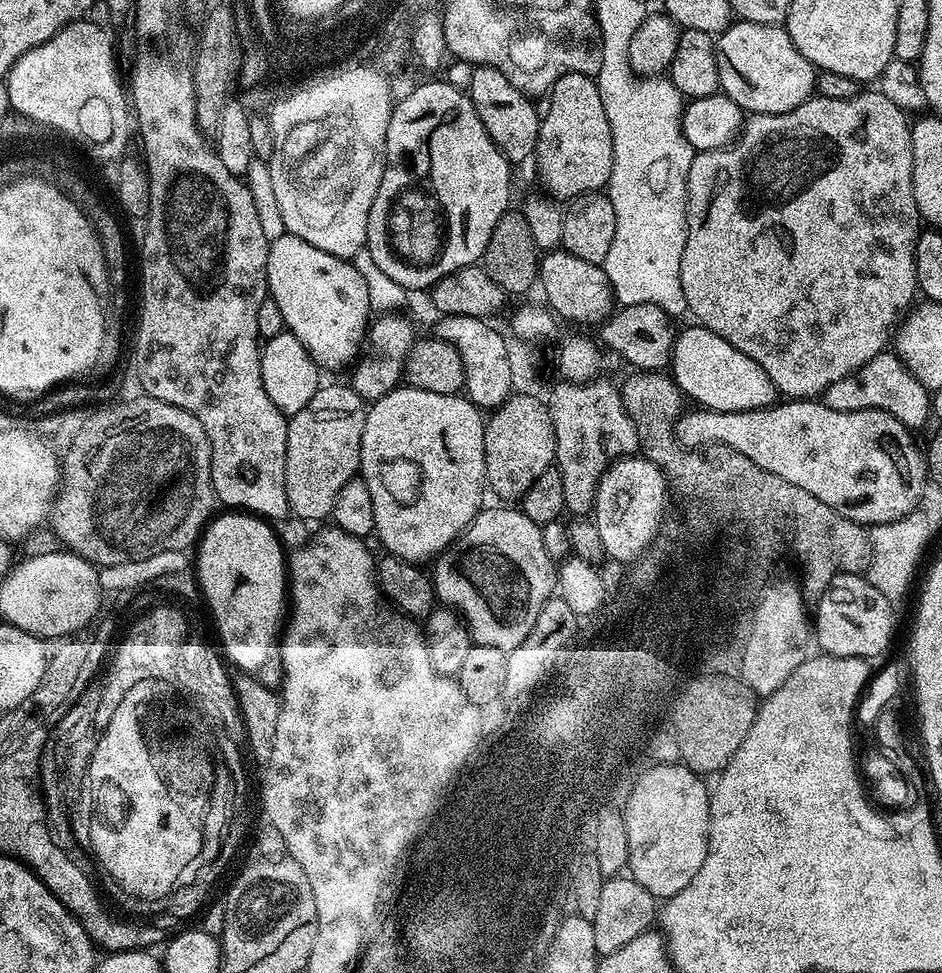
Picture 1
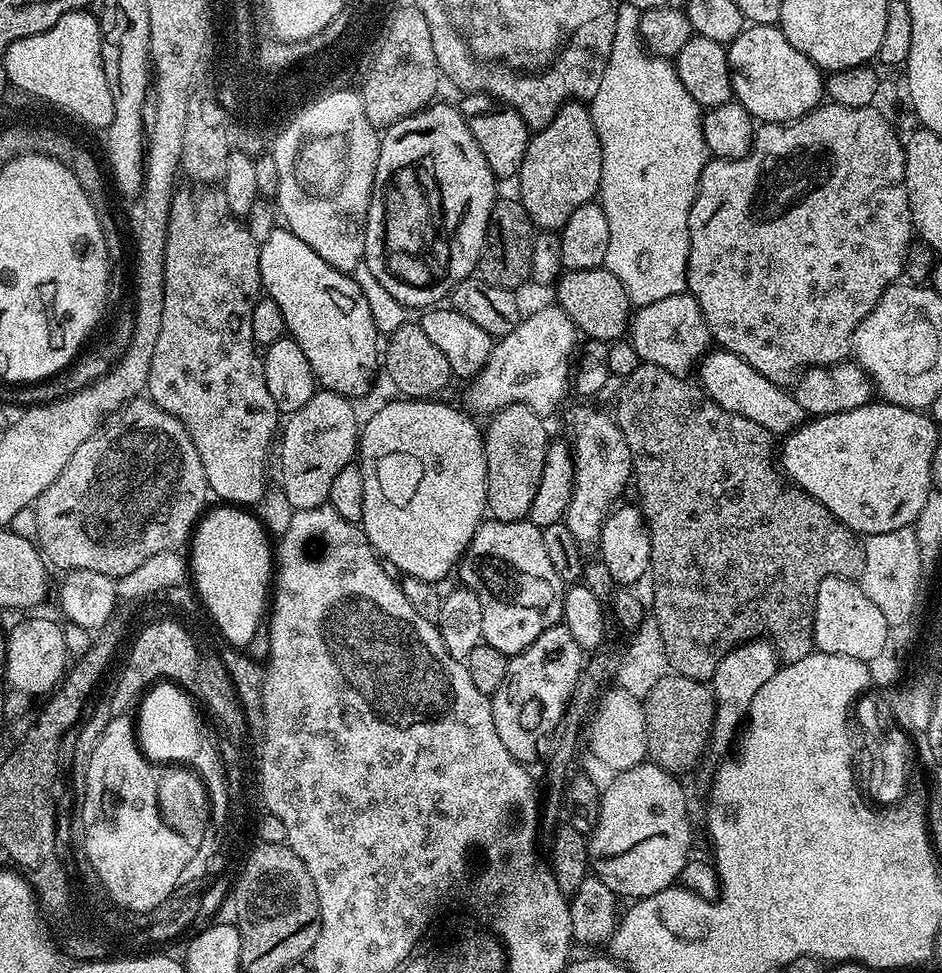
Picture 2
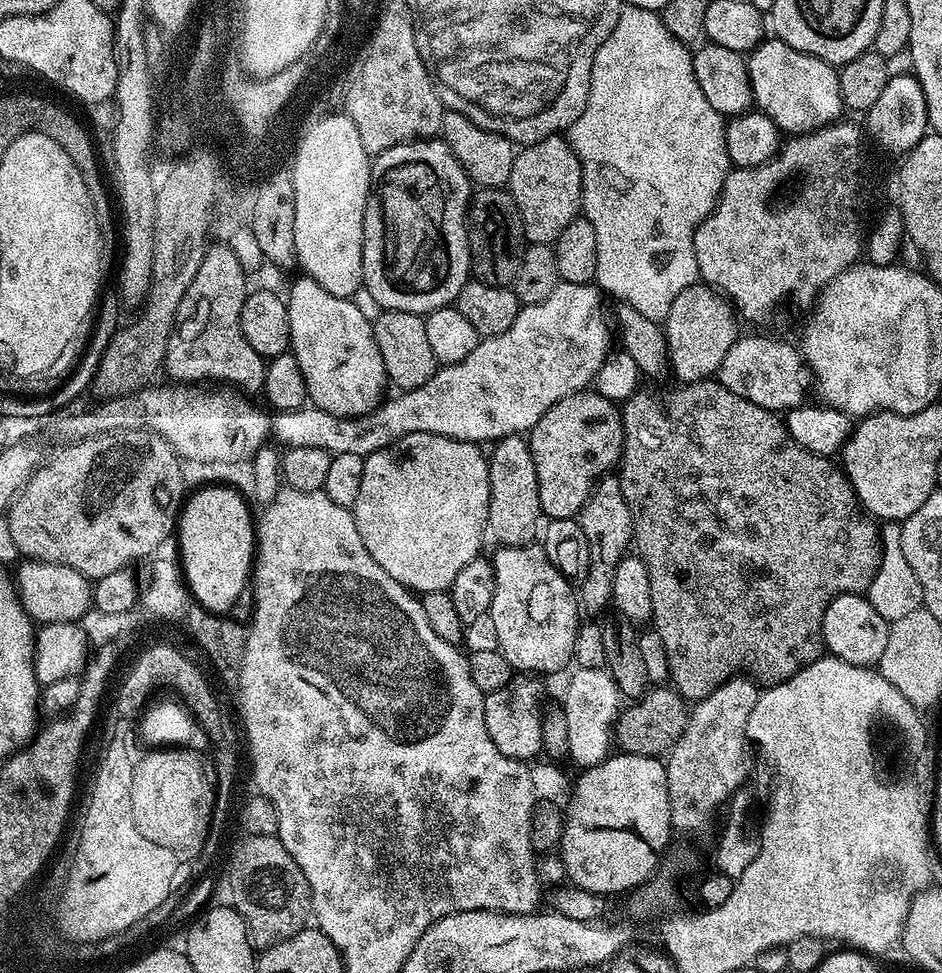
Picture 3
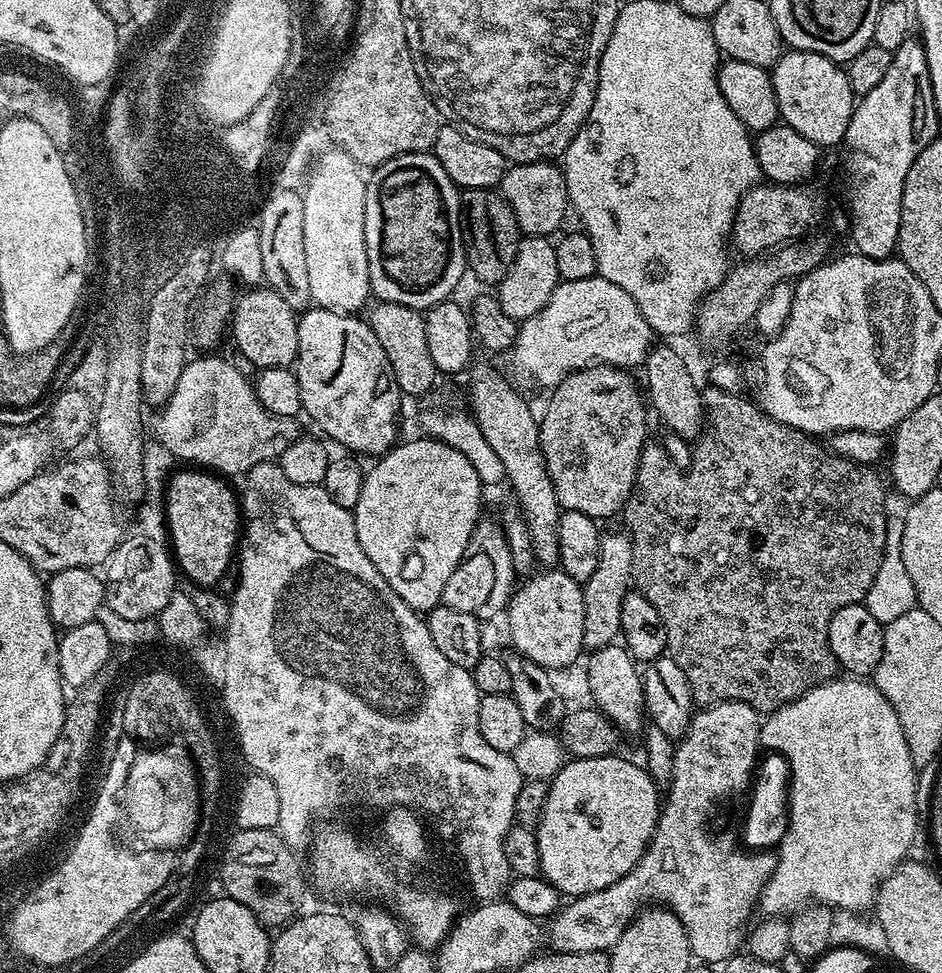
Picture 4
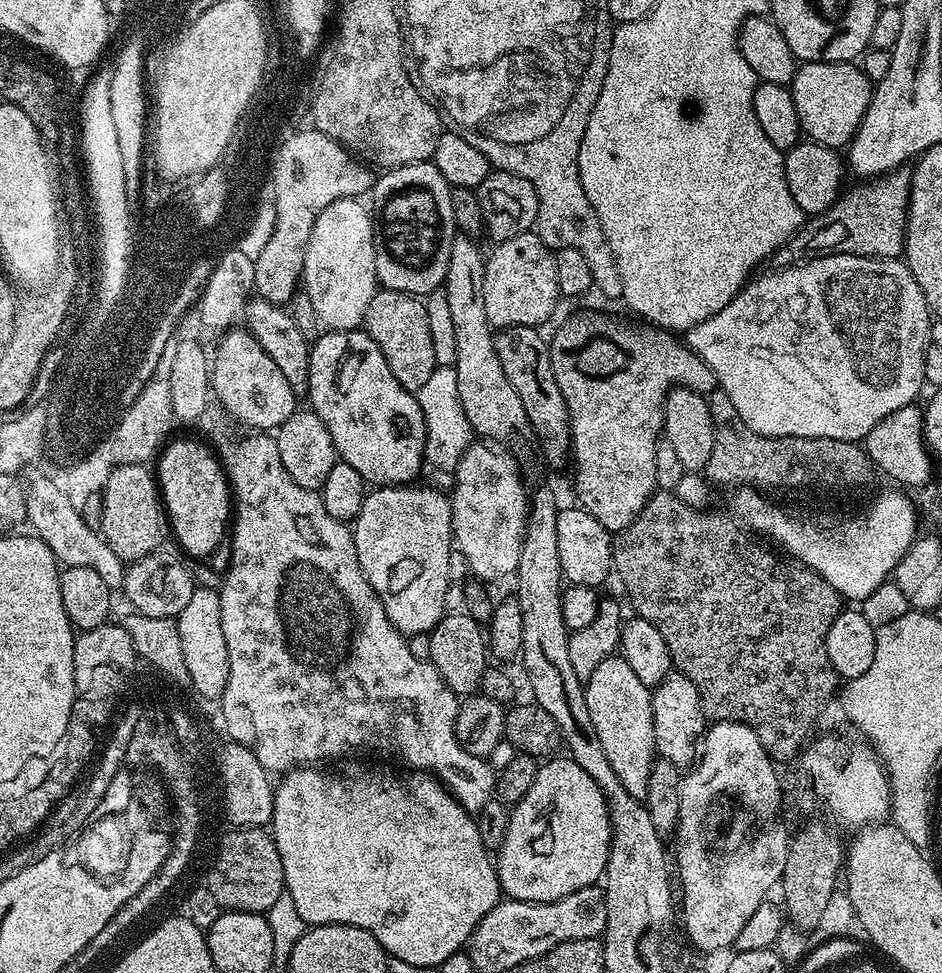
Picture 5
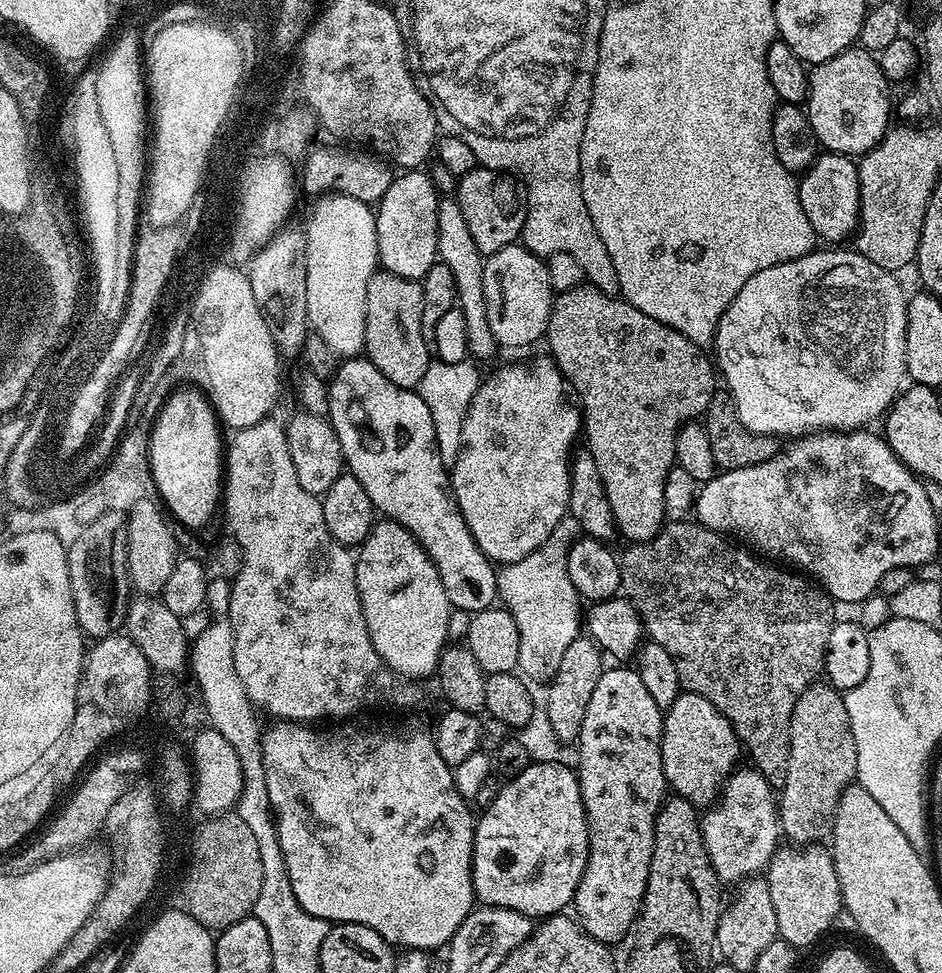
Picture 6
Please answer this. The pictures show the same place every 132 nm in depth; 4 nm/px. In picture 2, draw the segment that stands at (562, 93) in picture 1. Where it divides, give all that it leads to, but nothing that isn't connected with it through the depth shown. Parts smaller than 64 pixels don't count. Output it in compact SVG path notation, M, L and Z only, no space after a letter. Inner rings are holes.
M587 103L563 104L552 121L529 139L519 180L519 202L540 230L558 230L578 206L586 206L597 199L602 182L602 146Z

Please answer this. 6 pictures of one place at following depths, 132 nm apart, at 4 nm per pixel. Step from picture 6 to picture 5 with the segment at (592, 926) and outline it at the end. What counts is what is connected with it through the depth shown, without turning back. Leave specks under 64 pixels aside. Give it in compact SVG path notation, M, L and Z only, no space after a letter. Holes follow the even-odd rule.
M619 654L606 658L590 674L584 684L586 710L590 710L590 719L598 730L598 742L602 742L602 750L606 750L606 758L610 758L610 766L614 766L614 774L630 790L630 794L643 798L648 791L646 782L650 778L652 763L658 758L654 742L654 718L652 717L652 694L642 681L626 666Z

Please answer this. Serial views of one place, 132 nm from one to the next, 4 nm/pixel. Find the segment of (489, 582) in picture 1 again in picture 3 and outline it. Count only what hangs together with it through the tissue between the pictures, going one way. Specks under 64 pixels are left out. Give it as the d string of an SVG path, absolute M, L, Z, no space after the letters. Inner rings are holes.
M533 542L512 547L497 547L496 556L491 557L494 572L494 598L490 609L492 632L496 635L495 647L510 662L513 670L524 674L542 674L556 672L564 663L572 660L574 638L579 630L582 617L576 613L578 596L573 585L546 558L543 547Z

